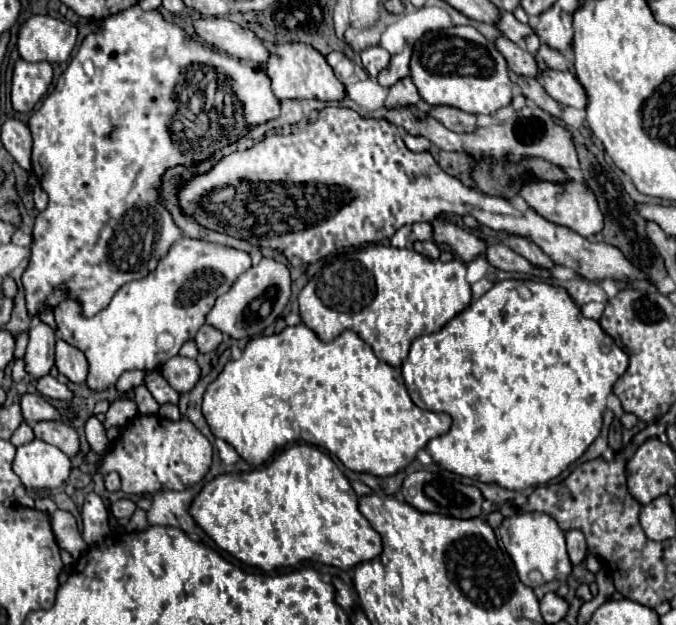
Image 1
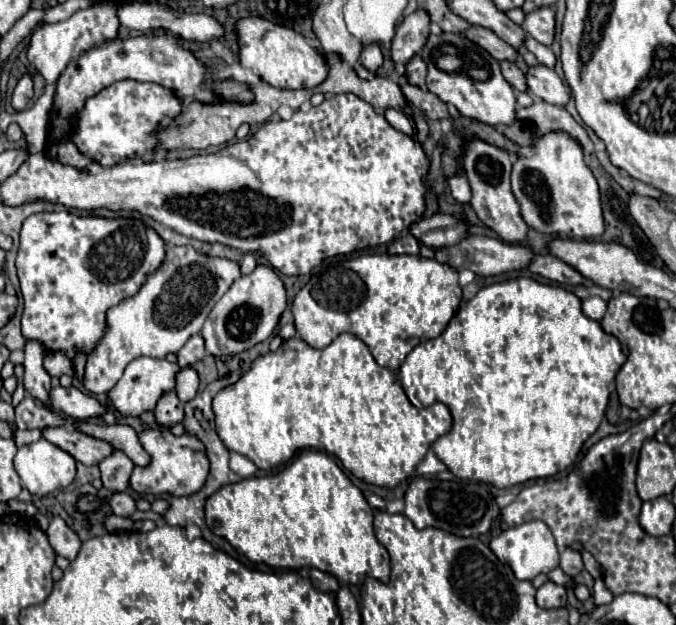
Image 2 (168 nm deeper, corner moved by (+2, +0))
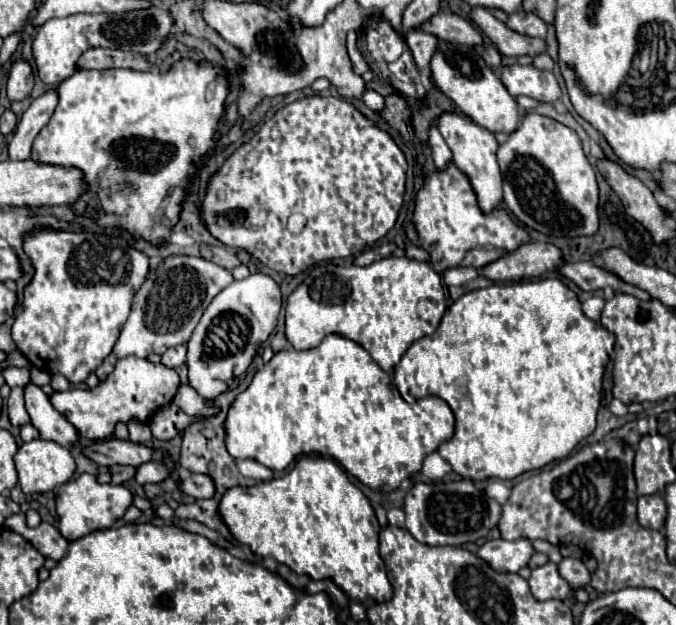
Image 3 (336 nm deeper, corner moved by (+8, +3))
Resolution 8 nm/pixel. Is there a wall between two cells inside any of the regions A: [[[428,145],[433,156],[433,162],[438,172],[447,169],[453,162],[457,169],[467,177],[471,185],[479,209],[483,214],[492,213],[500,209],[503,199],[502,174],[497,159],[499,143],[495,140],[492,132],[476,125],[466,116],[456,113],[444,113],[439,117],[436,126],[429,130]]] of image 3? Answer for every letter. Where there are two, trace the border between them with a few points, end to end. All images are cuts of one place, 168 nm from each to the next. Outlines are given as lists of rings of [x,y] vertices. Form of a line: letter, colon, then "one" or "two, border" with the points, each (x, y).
A: two, border (436, 125), (452, 154), (452, 161)

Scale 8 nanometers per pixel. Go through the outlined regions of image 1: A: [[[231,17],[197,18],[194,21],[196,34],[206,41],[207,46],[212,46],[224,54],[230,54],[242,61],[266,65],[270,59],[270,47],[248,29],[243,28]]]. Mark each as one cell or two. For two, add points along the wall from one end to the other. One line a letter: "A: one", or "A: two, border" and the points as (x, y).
A: one

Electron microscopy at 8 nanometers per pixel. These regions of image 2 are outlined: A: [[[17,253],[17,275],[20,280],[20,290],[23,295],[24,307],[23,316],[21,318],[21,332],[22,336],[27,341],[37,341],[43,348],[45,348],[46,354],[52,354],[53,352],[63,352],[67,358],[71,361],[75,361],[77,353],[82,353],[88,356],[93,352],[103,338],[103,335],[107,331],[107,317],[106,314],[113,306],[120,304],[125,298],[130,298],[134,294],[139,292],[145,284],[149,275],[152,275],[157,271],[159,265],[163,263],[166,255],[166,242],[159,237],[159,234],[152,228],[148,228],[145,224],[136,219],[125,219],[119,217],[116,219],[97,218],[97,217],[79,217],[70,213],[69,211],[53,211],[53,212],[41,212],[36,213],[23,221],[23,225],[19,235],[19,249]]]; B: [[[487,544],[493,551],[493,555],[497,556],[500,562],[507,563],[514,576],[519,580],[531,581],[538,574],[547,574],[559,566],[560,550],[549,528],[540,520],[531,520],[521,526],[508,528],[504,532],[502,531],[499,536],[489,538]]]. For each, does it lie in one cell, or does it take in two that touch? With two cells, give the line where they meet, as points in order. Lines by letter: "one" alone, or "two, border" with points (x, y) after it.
A: one
B: one

